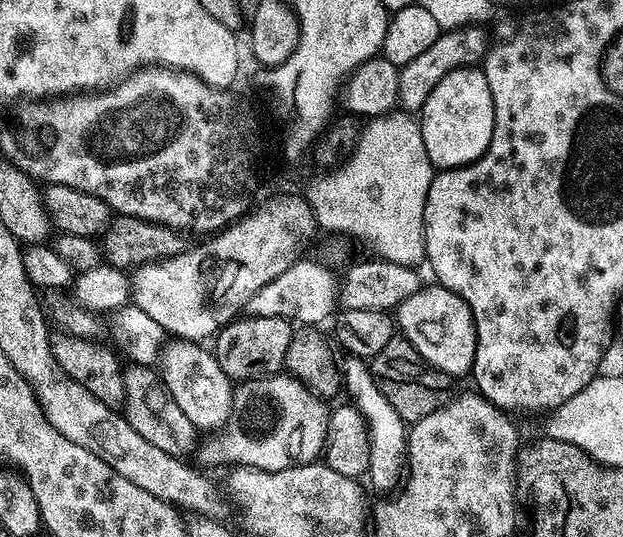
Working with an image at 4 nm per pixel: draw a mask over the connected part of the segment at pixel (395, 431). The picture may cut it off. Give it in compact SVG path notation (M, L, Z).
M349 358L343 366L343 384L347 396L352 397L353 406L365 417L370 433L370 463L368 477L378 487L394 487L403 482L409 460L408 427L396 409L378 387L365 360Z

